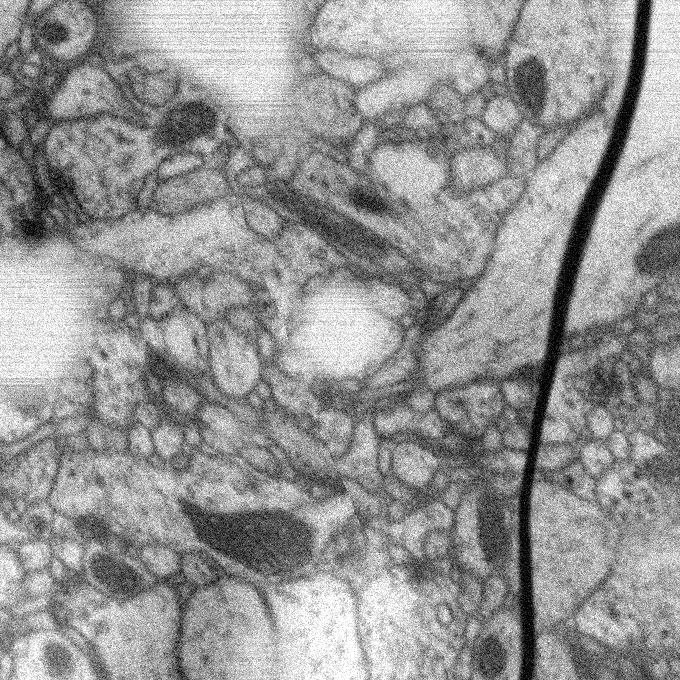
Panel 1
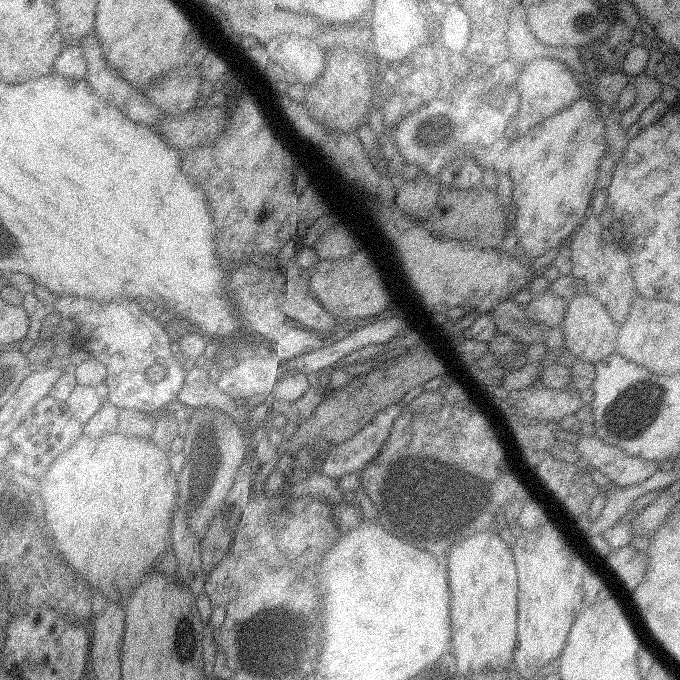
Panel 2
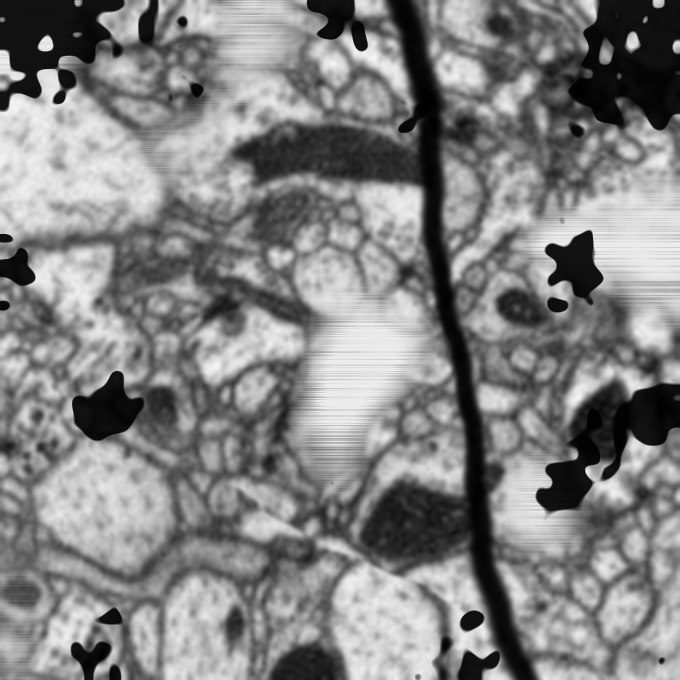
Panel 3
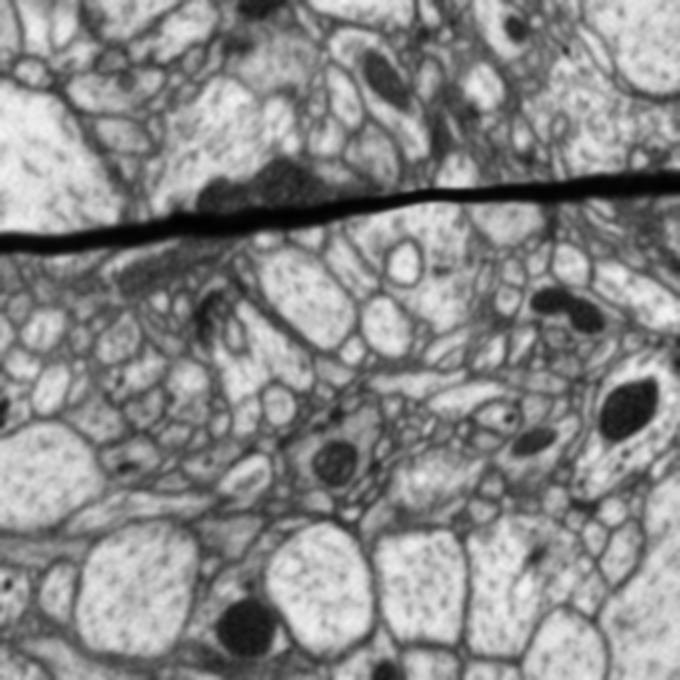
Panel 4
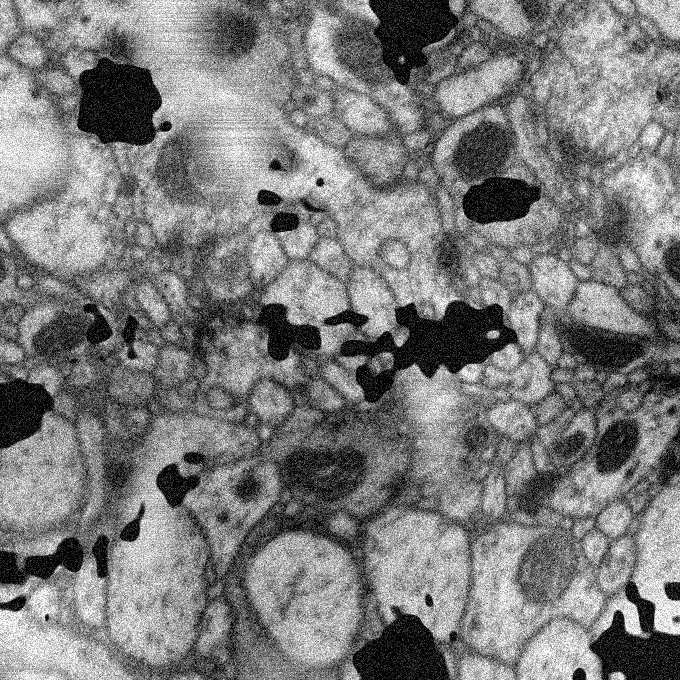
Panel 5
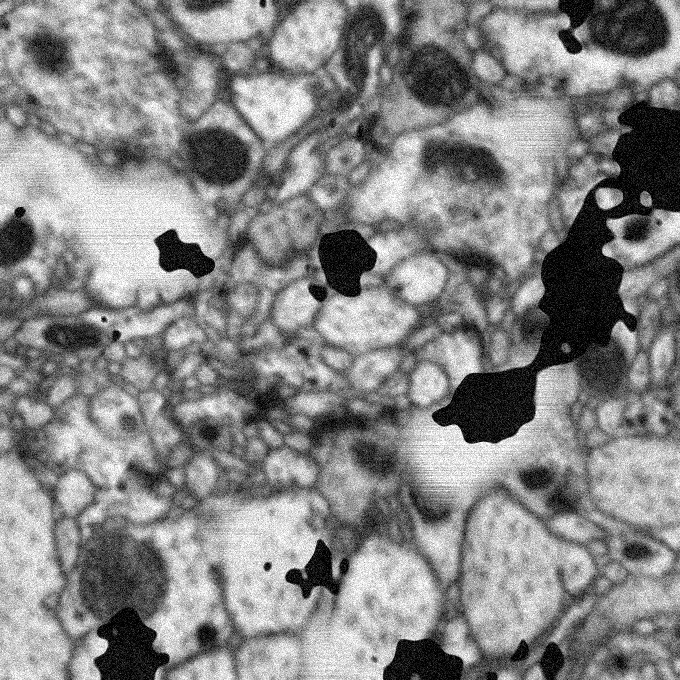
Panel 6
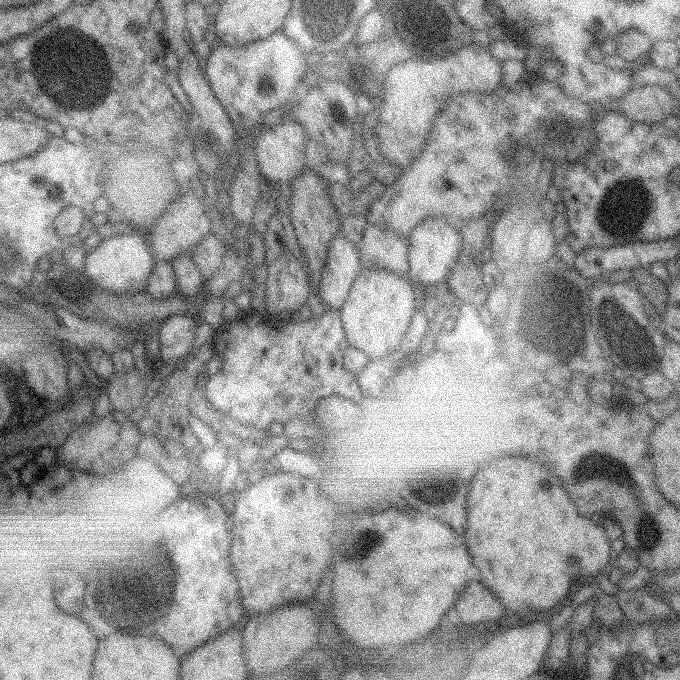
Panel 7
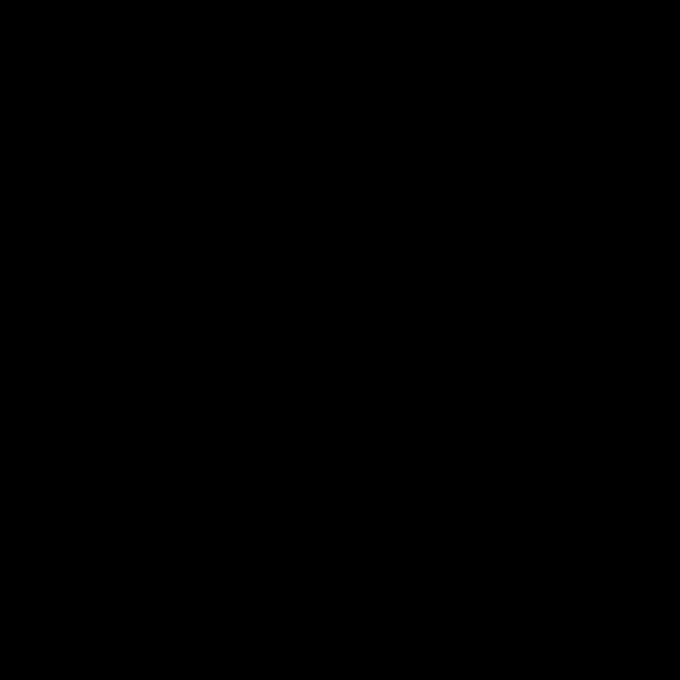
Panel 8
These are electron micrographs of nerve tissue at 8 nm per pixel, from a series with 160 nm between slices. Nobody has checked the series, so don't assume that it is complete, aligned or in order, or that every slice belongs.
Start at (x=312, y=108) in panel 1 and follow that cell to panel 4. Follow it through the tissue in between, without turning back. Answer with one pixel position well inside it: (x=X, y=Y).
(x=374, y=153)

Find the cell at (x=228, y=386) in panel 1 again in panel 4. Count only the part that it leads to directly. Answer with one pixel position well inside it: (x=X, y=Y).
(x=388, y=331)

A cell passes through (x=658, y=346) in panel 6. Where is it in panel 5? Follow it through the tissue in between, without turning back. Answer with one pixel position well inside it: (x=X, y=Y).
(x=1, y=352)

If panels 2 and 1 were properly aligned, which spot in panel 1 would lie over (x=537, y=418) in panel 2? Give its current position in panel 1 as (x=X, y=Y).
(x=116, y=407)

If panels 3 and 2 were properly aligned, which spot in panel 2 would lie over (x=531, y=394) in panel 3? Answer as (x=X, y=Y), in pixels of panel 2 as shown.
(x=553, y=396)

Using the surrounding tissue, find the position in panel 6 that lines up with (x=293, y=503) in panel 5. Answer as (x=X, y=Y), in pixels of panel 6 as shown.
(x=392, y=509)

